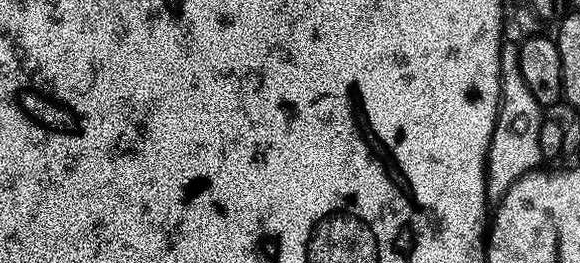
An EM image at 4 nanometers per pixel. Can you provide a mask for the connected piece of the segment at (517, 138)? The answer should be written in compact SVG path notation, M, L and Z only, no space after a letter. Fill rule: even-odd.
M511 40L504 41L501 52L501 92L499 93L499 111L493 128L493 136L487 153L487 196L498 200L521 176L530 170L540 169L544 161L541 152L541 124L545 114L539 101L529 92L525 76L521 76L519 67L519 47Z

